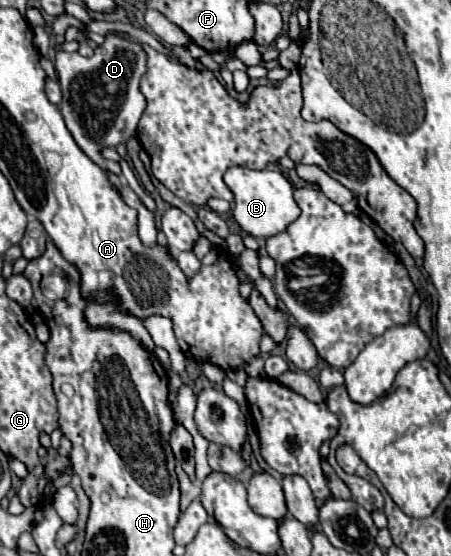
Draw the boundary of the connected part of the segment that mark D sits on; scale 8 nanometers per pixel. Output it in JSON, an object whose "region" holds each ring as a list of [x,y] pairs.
{"region":[[[108,34],[92,58],[82,58],[74,56],[74,52],[58,50],[54,66],[62,88],[60,112],[76,144],[92,162],[118,174],[116,164],[104,160],[98,152],[104,146],[116,146],[136,136],[136,126],[146,108],[146,100],[138,90],[138,82],[148,70],[142,44],[124,34]]]}

